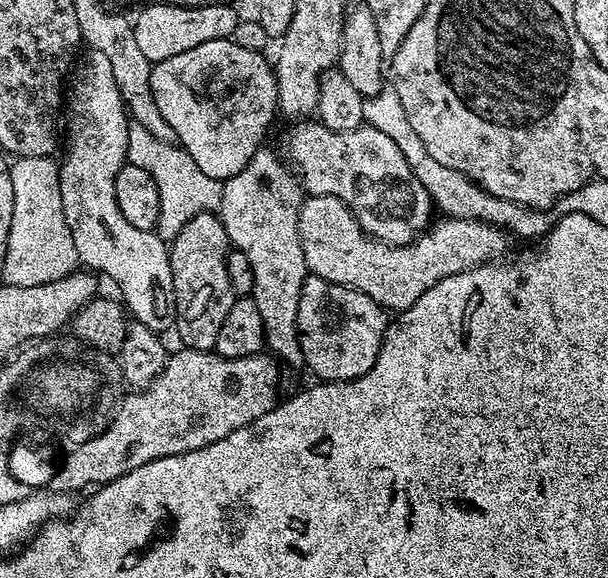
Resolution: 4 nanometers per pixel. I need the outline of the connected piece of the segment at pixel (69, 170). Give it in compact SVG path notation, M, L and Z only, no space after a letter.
M89 48L76 59L71 70L71 85L67 90L67 106L73 111L69 114L69 147L66 148L65 155L59 158L59 192L71 240L75 240L77 261L82 267L98 275L106 274L111 281L117 282L118 288L121 289L120 301L131 315L132 321L146 325L156 332L172 331L177 309L173 303L173 273L169 246L158 233L134 228L124 218L123 212L119 212L119 200L115 200L115 176L119 176L121 169L127 165L131 118L127 113L125 101L116 88L111 63L103 52Z

